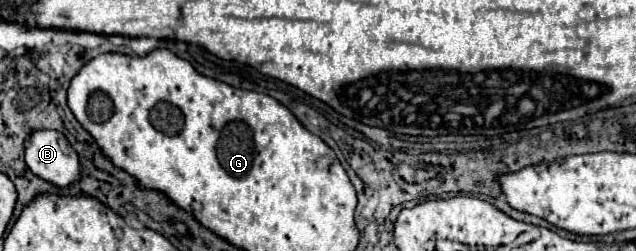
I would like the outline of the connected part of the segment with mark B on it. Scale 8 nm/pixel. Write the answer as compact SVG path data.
M35 131L27 141L25 161L37 177L59 189L81 181L79 157L59 131Z

